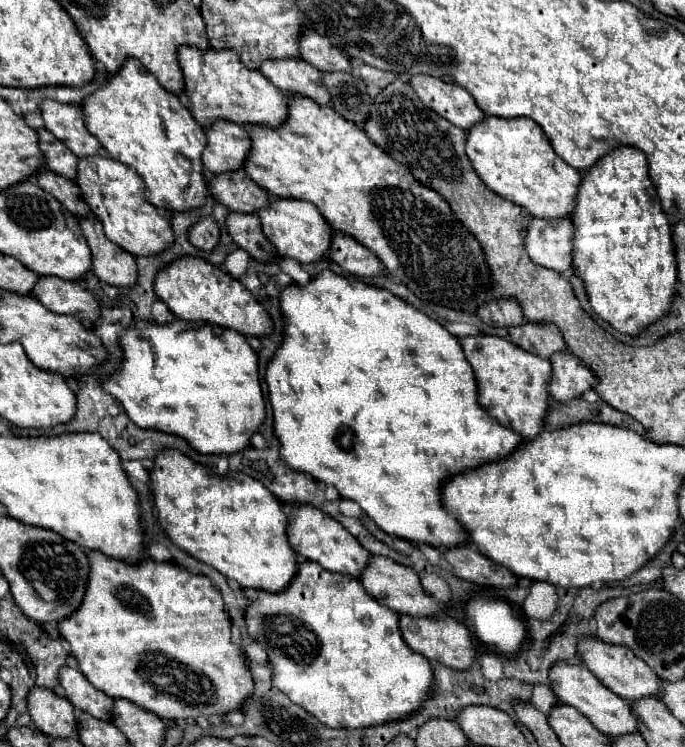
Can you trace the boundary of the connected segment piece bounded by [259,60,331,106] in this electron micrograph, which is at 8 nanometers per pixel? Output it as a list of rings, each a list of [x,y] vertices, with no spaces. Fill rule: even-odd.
[[[267,60],[259,72],[283,92],[311,98],[319,106],[331,104],[331,94],[321,82],[321,72],[305,60]]]

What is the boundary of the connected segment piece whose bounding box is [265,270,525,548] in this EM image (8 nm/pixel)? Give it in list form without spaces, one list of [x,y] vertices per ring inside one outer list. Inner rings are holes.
[[[323,270],[323,274],[313,278],[307,286],[293,284],[293,286],[285,288],[281,294],[281,312],[287,320],[285,340],[283,340],[281,348],[275,352],[273,360],[269,362],[265,380],[269,386],[269,402],[273,408],[275,434],[281,440],[283,460],[291,468],[301,470],[301,472],[313,476],[315,480],[319,480],[323,484],[337,486],[339,494],[347,500],[357,502],[361,506],[361,510],[385,534],[391,534],[391,536],[397,536],[397,538],[403,538],[409,542],[417,542],[417,544],[429,544],[435,548],[463,546],[467,542],[467,536],[465,536],[467,530],[451,514],[447,514],[447,510],[441,502],[441,486],[449,478],[453,478],[465,470],[473,470],[473,468],[479,468],[483,464],[499,462],[501,458],[511,456],[521,446],[521,442],[525,442],[525,438],[521,434],[517,434],[515,430],[503,426],[495,418],[491,418],[479,406],[479,402],[477,402],[477,380],[475,380],[471,364],[467,362],[467,358],[461,350],[459,340],[453,334],[449,334],[439,322],[425,316],[423,312],[419,312],[417,308],[413,308],[405,300],[397,298],[389,290],[383,290],[377,286],[367,286],[363,282],[343,278],[331,270]]]

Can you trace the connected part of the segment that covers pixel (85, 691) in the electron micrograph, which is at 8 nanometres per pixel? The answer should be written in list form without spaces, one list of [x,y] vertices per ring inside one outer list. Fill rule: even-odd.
[[[65,666],[61,668],[61,686],[65,690],[67,700],[83,712],[89,712],[91,716],[99,718],[99,720],[113,720],[113,698],[103,694],[101,690],[97,690],[85,676],[81,670]]]

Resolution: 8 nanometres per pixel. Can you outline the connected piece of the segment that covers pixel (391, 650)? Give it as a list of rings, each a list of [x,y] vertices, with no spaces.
[[[317,562],[299,564],[299,574],[283,592],[259,590],[259,600],[245,612],[247,632],[269,654],[273,684],[295,704],[309,710],[329,728],[369,728],[409,718],[433,694],[433,668],[425,656],[411,650],[399,630],[399,612],[369,596],[357,578],[335,574]]]

